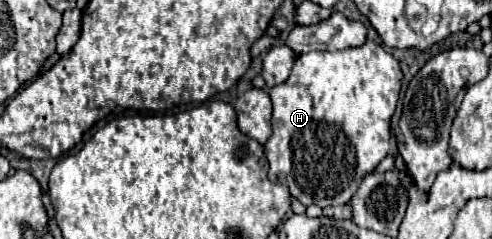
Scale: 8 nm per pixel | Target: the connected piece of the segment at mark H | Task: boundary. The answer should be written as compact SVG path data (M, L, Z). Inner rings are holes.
M366 41L362 47L342 51L314 51L298 55L290 77L270 89L272 99L272 135L264 145L270 163L270 181L286 183L292 197L302 205L344 205L356 193L362 179L372 173L390 151L390 119L398 105L402 87L402 69L382 45Z

